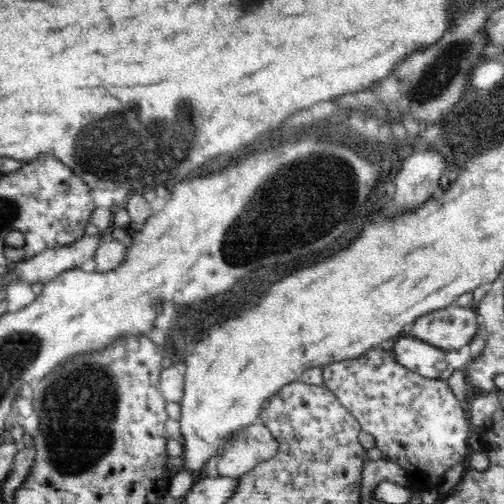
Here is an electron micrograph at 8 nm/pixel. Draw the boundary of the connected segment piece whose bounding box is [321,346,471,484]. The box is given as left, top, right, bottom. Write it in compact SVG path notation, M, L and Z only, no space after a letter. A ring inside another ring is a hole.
M386 346L366 350L356 358L326 364L321 370L324 386L354 415L360 428L372 435L383 457L402 466L415 483L433 484L471 454L466 443L471 427L470 414L464 405L466 402L456 398L447 381L420 376L420 373L398 363Z

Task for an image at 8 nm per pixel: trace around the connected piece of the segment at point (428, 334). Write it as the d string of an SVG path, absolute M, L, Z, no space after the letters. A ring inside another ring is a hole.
M452 305L416 318L406 334L450 351L469 345L479 328L482 332L480 316L475 309Z

